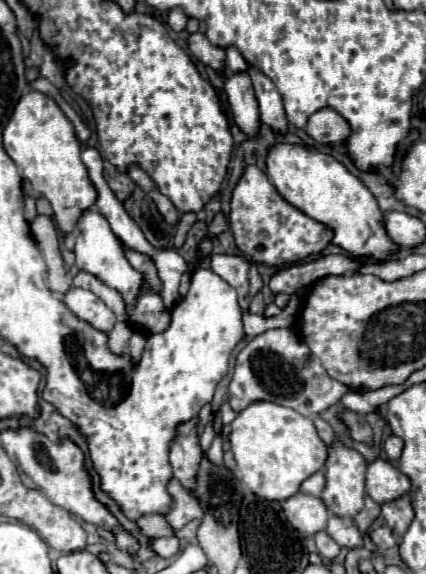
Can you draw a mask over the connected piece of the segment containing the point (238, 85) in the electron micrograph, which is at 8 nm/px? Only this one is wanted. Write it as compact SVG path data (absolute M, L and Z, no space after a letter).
M247 72L229 74L225 80L225 92L229 98L229 106L233 112L235 124L251 138L259 134L261 116L259 116L259 104L255 100L255 92L251 88L251 80Z

